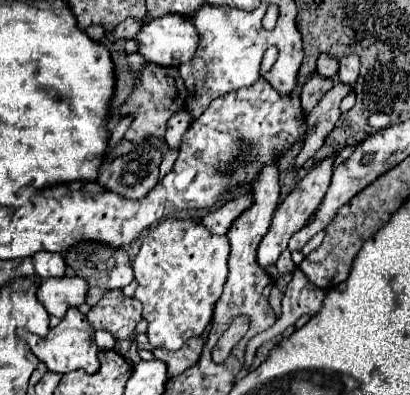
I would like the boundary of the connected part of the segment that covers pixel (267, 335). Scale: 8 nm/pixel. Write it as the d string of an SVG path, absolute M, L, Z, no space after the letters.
M295 268L293 270L293 280L289 282L289 286L285 290L285 296L283 296L283 302L281 302L281 316L279 316L279 320L269 330L265 330L265 332L261 332L261 334L257 334L257 336L253 336L249 340L247 350L245 350L245 366L251 366L253 356L255 356L257 348L263 342L283 334L285 328L295 324L295 320L299 316L303 316L303 314L311 314L311 316L317 314L321 304L323 304L323 300L325 300L325 290L315 286L315 284L311 284L301 268Z

